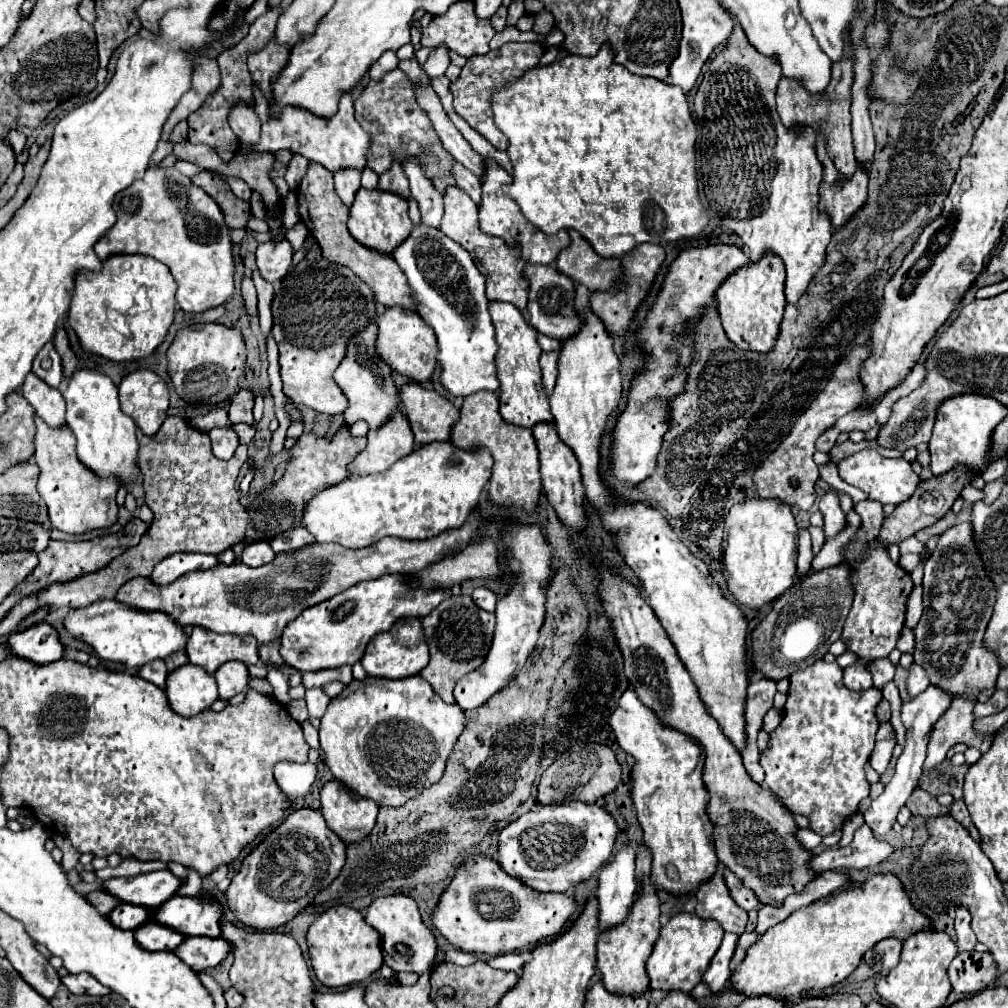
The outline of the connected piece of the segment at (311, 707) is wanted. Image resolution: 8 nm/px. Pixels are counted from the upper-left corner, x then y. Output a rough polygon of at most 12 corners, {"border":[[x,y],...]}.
{"border":[[308,689],[310,717],[322,717],[330,705],[324,689]]}

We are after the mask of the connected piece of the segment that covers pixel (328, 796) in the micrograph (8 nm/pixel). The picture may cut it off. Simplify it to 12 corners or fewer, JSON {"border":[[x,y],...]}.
{"border":[[340,781],[322,791],[326,825],[360,843],[376,825],[378,807]]}

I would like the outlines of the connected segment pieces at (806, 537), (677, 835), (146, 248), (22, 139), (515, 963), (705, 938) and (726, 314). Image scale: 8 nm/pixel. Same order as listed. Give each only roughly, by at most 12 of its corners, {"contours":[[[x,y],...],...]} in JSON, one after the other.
{"contours":[[[808,529],[798,531],[798,571],[806,575],[812,563]],[[632,687],[610,717],[634,757],[650,879],[696,891],[718,865],[702,745]],[[176,169],[114,199],[96,243],[162,261],[184,311],[234,293],[230,229]],[[14,129],[7,139],[15,155],[25,148],[27,137]],[[508,953],[488,959],[490,967],[520,971],[524,957]],[[676,913],[646,961],[650,989],[690,993],[724,929]],[[768,251],[716,289],[740,349],[770,351],[786,305],[782,259]]]}

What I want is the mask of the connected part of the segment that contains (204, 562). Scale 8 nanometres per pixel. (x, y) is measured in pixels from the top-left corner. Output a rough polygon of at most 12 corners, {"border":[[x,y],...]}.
{"border":[[181,552],[160,561],[150,579],[168,585],[180,575],[218,565],[213,554]]}

